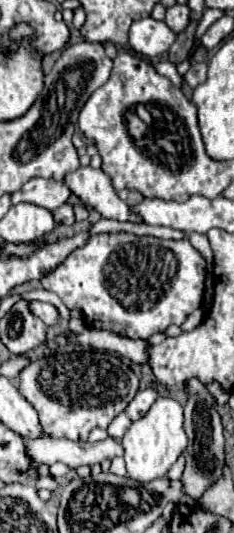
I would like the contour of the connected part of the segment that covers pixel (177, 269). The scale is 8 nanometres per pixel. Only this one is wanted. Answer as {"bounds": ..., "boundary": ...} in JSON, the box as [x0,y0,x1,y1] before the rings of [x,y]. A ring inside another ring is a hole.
{"bounds":[40,234,206,340],"boundary":[[[94,234],[86,246],[74,250],[56,270],[40,282],[44,290],[58,294],[68,310],[80,310],[88,328],[108,330],[128,338],[148,340],[156,332],[164,332],[170,324],[182,326],[186,318],[202,306],[206,280],[206,260],[184,240],[160,240],[136,234]]]}

